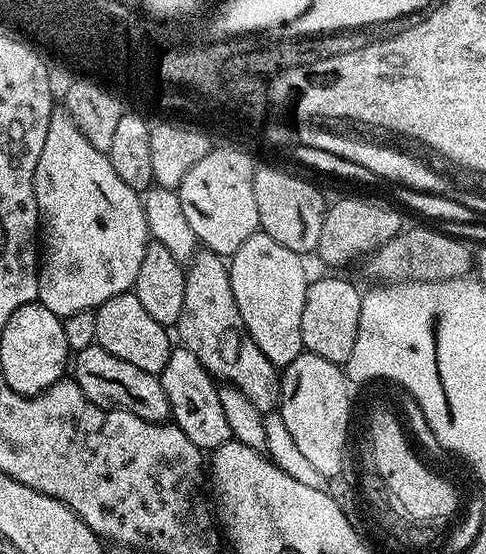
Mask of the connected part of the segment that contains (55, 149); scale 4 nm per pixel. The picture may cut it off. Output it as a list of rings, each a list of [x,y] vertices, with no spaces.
[[[63,109],[53,110],[50,129],[46,129],[46,145],[42,145],[42,157],[38,157],[38,165],[34,169],[34,197],[40,214],[39,230],[42,232],[38,301],[43,307],[61,317],[73,315],[101,307],[110,297],[123,295],[135,288],[138,268],[150,242],[141,196],[130,189],[118,173],[114,173],[114,165],[107,154],[94,149],[94,145],[82,137],[78,125],[74,125]]]

